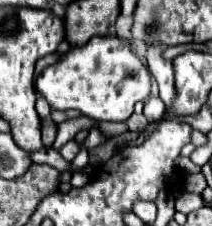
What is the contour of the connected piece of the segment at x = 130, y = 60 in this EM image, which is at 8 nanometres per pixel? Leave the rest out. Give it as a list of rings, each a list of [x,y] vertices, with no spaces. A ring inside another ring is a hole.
[[[93,37],[85,47],[71,47],[57,65],[47,67],[35,81],[39,95],[51,109],[77,109],[85,117],[103,121],[125,121],[137,101],[145,101],[151,89],[151,73],[131,51],[131,43],[119,37]]]

